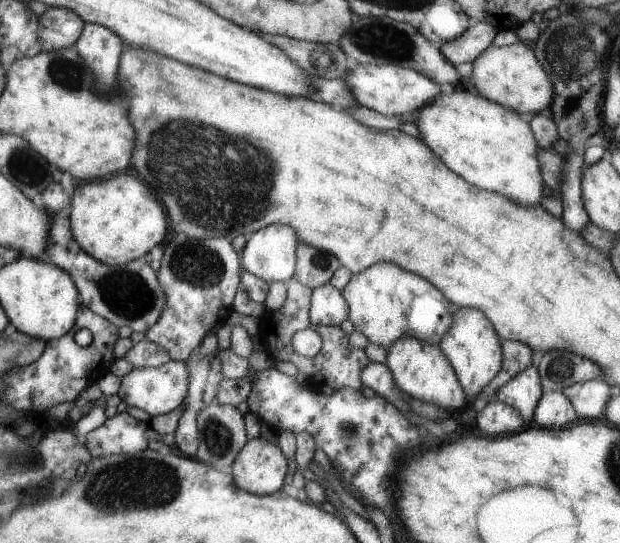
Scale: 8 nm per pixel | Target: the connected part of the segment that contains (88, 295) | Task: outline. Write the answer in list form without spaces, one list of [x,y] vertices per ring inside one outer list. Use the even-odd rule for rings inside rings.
[[[50,218],[50,235],[47,237],[45,259],[63,269],[74,280],[81,294],[81,306],[87,307],[115,326],[129,326],[135,332],[146,332],[160,317],[167,297],[155,270],[144,257],[122,265],[106,265],[87,254],[74,239],[68,218]]]

